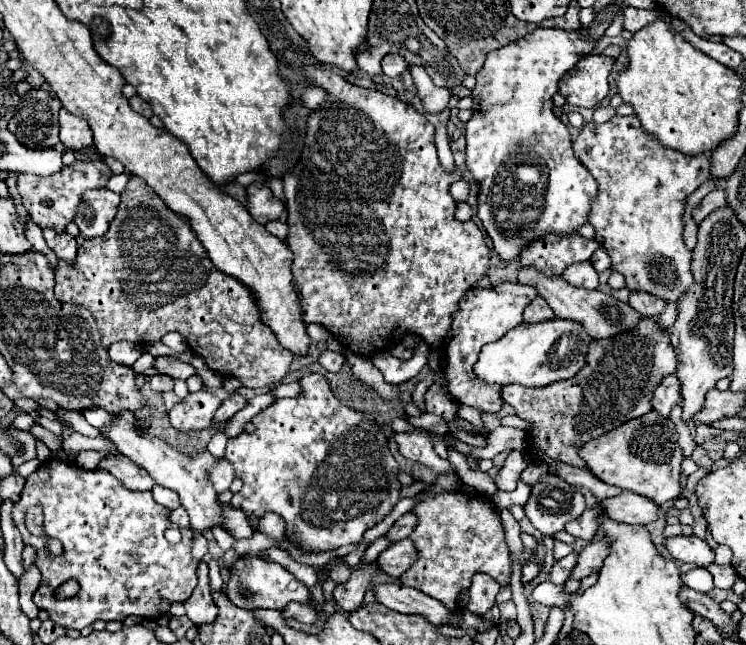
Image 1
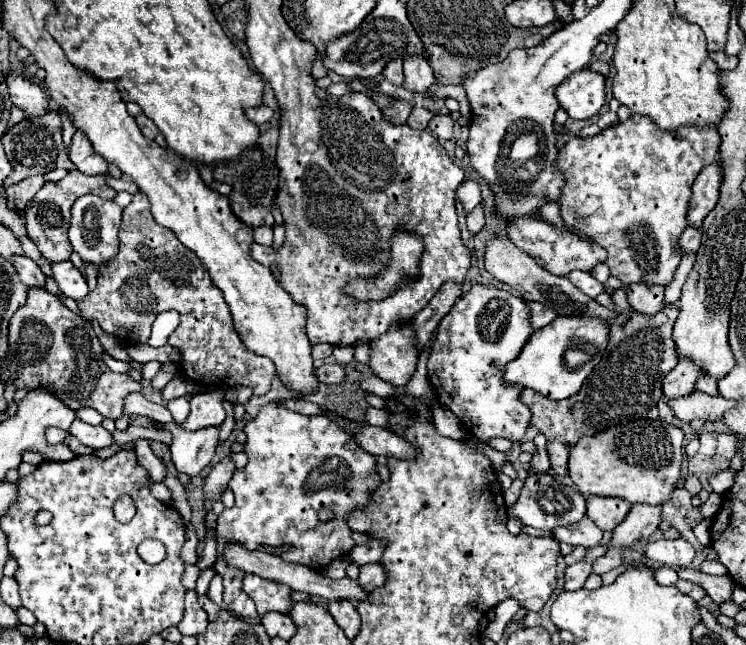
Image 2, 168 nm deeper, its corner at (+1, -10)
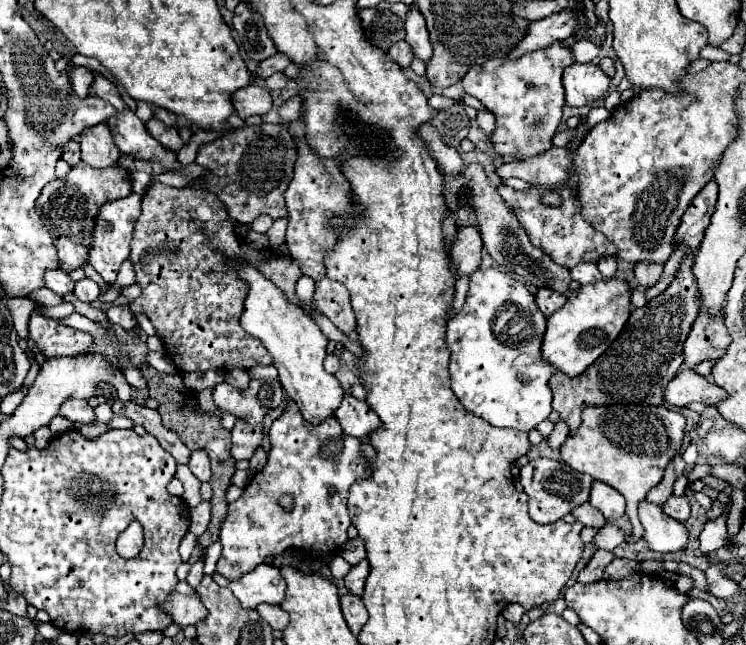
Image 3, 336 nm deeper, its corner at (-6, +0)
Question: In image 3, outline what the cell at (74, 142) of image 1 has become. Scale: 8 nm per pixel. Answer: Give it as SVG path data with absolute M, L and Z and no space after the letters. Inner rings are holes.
M94 126L80 136L82 144L82 160L92 168L108 168L114 166L120 158L120 150L114 144L108 126Z

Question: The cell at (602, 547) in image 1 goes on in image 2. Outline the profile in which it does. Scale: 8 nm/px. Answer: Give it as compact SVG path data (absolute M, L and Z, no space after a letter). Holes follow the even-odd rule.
M635 504L629 512L629 518L625 518L615 530L613 538L609 542L609 550L593 560L593 574L605 574L617 566L623 564L623 550L635 546L637 542L645 542L659 526L661 508L653 508L647 504Z

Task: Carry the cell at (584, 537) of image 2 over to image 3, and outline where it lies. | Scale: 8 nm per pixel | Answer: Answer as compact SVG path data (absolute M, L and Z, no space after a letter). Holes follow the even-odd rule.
M588 502L576 506L576 508L572 510L572 516L574 516L578 522L582 522L584 526L592 526L592 528L602 528L602 526L606 526L606 518L604 518L596 508L592 508Z

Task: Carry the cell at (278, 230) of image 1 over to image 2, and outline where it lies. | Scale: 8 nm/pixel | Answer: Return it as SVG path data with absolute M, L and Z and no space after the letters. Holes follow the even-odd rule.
M259 226L253 230L253 240L257 244L263 244L263 246L271 246L273 244L273 230L269 226Z

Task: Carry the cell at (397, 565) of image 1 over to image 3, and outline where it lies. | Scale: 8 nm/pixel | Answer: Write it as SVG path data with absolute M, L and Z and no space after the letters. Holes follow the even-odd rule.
M362 560L360 564L356 564L356 566L346 574L346 578L344 578L344 586L346 586L352 594L362 596L364 582L366 582L366 578L368 578L368 570L370 570L368 560Z

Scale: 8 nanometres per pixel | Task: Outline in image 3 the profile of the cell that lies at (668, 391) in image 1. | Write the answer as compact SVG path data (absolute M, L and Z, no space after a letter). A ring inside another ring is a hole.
M700 310L698 318L692 324L692 332L684 344L684 366L694 368L702 360L716 360L724 356L724 350L728 346L730 334L724 326L724 316Z

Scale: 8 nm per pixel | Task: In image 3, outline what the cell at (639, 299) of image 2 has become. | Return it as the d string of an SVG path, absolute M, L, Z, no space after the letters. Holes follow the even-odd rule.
M636 262L634 264L634 274L640 286L648 288L652 284L658 282L658 278L662 276L662 264L654 264L654 262Z

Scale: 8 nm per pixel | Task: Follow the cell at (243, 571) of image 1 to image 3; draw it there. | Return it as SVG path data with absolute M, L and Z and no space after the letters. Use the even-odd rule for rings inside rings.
M260 564L256 570L242 574L238 580L228 580L218 572L212 574L218 586L226 586L234 592L242 608L256 608L258 604L280 604L284 600L286 582L280 570L270 564Z

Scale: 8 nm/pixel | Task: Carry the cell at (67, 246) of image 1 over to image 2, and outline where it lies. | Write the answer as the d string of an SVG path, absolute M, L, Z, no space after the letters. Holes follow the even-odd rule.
M63 260L63 262L57 262L57 264L51 264L53 268L53 278L59 286L59 290L73 298L73 300L83 300L89 292L89 286L87 286L87 280L85 276L79 272L79 268L73 266L71 260Z

